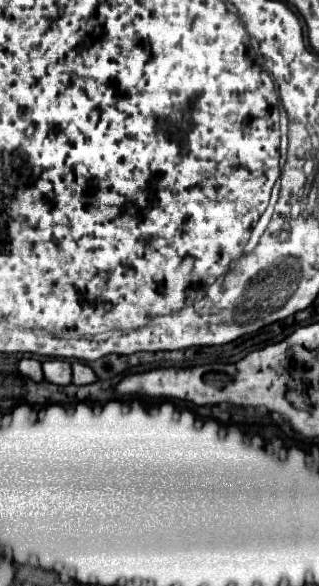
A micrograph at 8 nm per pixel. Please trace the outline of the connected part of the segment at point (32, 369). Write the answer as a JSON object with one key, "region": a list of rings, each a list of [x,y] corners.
{"region":[[[21,359],[19,361],[19,371],[25,375],[25,377],[29,377],[29,379],[33,379],[33,381],[43,381],[45,377],[43,377],[43,369],[41,369],[41,363],[39,361],[35,361],[35,359]]]}

